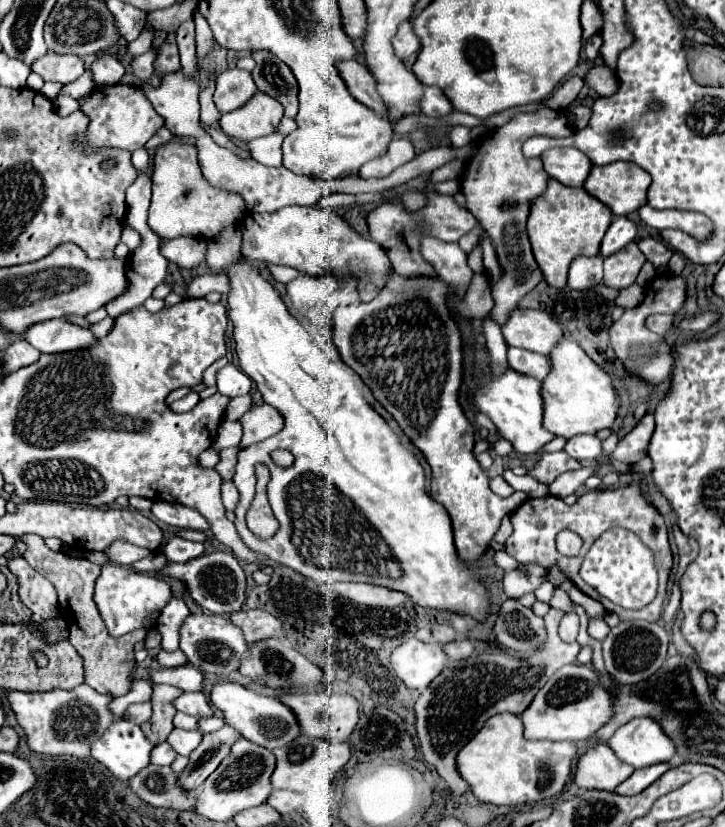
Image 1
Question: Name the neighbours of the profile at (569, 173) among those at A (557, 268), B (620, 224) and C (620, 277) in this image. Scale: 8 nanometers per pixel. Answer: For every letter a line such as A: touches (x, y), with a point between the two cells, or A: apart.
A: touches (565, 184)
B: apart
C: apart

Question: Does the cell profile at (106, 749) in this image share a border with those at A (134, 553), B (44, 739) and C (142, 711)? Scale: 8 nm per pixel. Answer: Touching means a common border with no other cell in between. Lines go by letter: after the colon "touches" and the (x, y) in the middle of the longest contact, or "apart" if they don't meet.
A: apart
B: touches (100, 735)
C: touches (131, 721)

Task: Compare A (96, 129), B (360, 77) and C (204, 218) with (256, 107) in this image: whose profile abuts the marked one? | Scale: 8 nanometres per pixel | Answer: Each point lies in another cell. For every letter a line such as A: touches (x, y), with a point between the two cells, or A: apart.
A: apart
B: apart
C: apart

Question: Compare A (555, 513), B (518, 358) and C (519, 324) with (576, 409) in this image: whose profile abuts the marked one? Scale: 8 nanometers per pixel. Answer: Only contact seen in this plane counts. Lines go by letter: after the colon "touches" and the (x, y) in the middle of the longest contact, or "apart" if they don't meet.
A: apart
B: touches (549, 368)
C: touches (554, 345)

